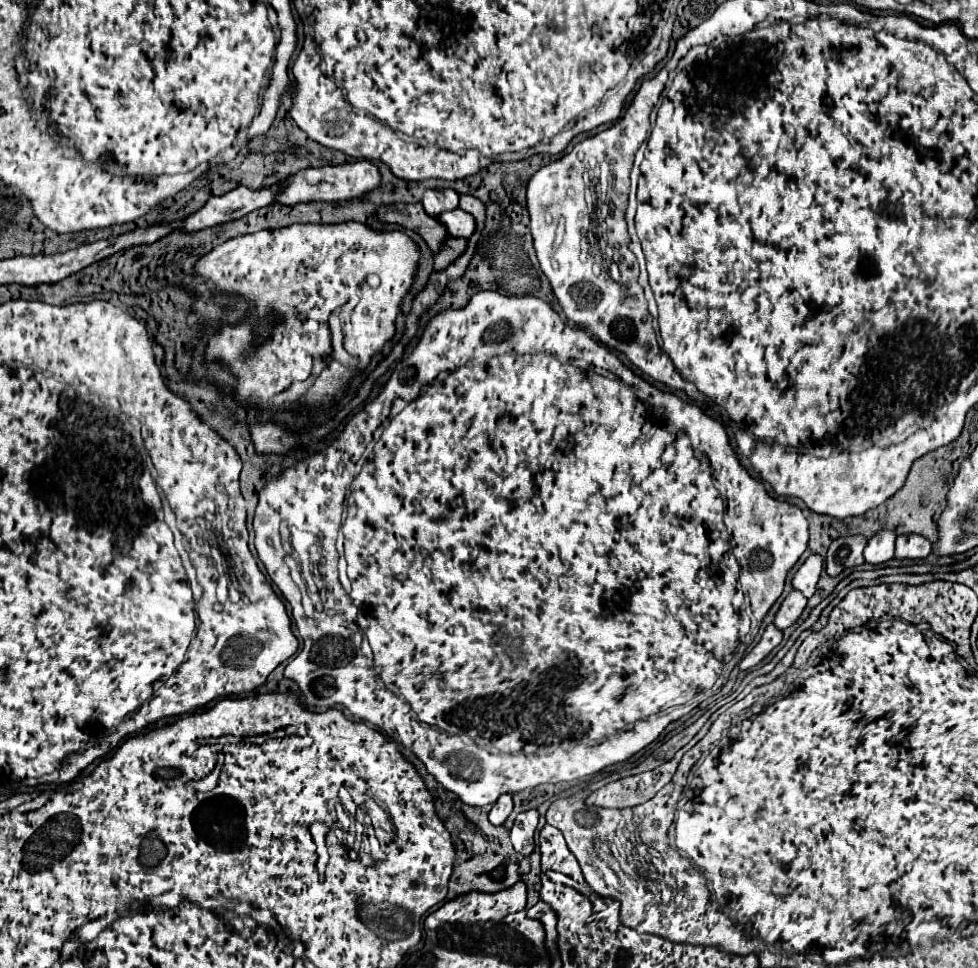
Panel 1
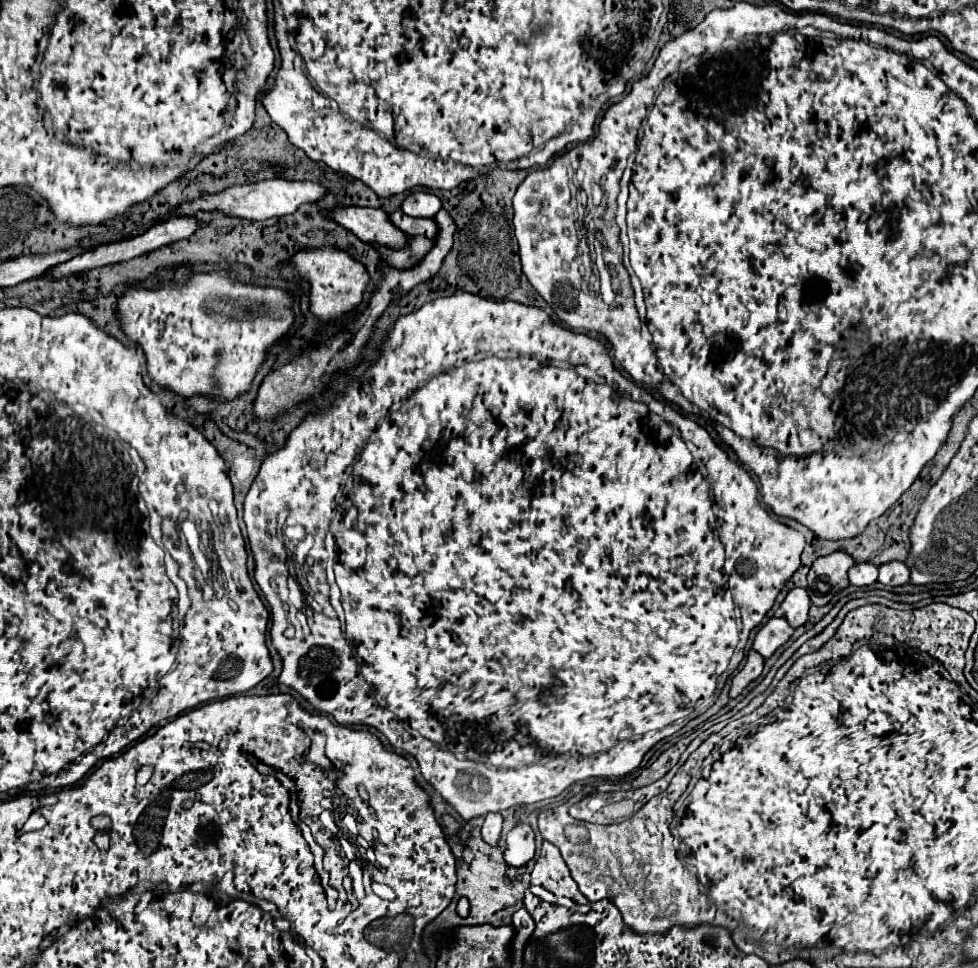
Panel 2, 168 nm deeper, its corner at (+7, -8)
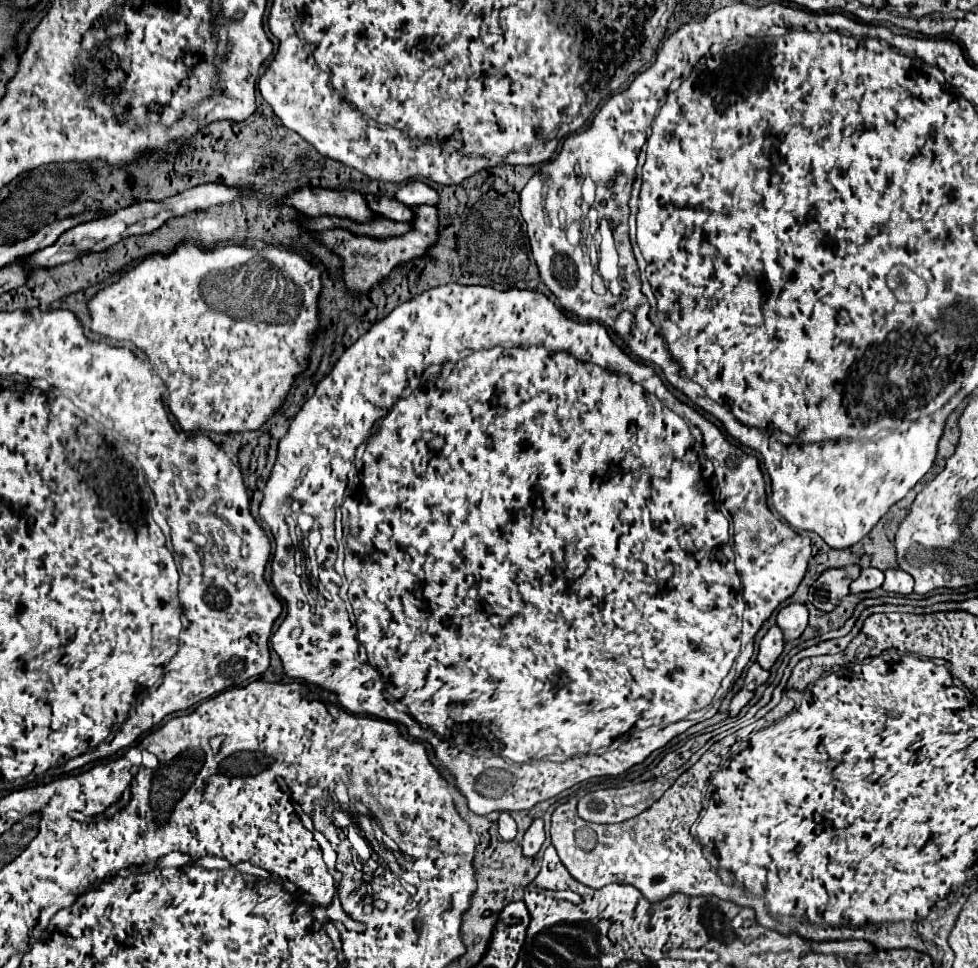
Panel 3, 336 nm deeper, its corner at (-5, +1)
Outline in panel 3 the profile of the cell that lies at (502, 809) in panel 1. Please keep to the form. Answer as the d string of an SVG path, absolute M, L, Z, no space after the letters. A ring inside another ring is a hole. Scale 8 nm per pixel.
M502 811L500 819L498 819L498 833L504 841L512 841L516 837L516 821L512 819L510 813Z

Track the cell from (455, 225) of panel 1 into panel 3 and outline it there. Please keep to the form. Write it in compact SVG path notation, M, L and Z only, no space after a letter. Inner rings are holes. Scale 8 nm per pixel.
M368 195L366 201L368 201L372 211L376 211L378 215L384 215L384 217L388 217L392 221L406 221L406 223L414 221L412 207L406 207L400 201L386 199L386 197L374 197L374 195Z

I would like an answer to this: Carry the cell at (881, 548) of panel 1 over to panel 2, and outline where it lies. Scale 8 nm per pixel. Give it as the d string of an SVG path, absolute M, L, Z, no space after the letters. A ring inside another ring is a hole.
M856 564L848 570L848 580L852 586L870 586L872 582L876 582L876 578L878 578L876 566L866 566L866 564L858 566Z

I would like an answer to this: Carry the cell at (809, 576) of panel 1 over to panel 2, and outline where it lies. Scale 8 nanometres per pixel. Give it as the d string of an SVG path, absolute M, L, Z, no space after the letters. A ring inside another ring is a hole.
M794 588L788 592L786 600L780 604L774 616L784 618L792 628L800 628L808 618L808 608L810 608L810 602L806 598L806 590Z

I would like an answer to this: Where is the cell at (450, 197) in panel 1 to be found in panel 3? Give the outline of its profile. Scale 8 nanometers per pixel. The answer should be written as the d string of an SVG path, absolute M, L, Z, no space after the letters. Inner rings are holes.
M412 181L400 187L394 197L404 205L414 207L414 205L436 205L440 199L440 193L422 181Z

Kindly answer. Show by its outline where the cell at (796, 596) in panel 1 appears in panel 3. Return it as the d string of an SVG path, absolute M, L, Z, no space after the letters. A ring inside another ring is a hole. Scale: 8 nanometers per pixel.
M776 625L768 629L768 633L764 635L764 639L760 641L760 651L758 651L758 663L764 669L770 669L774 665L774 661L780 657L780 653L784 651L786 639L782 637L782 629L778 629Z

